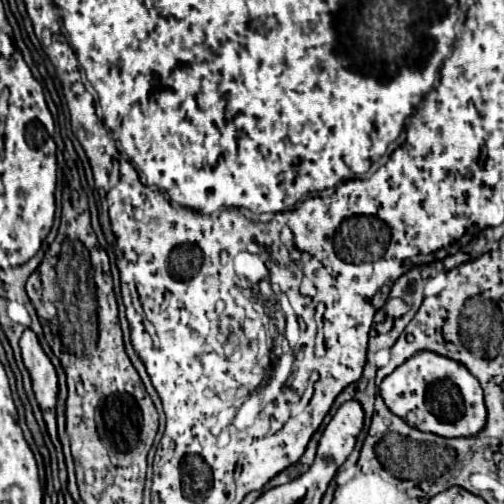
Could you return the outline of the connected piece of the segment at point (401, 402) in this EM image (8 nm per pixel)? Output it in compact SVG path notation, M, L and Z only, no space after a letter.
M416 353L380 385L388 409L408 425L440 437L476 437L486 425L486 405L478 379L452 359L436 353Z

